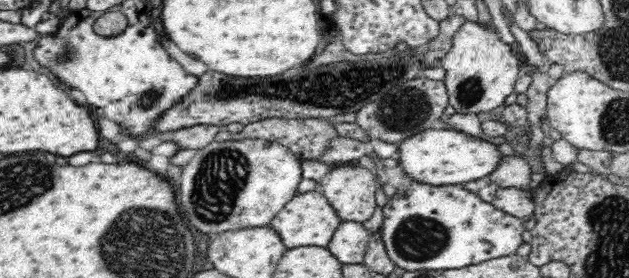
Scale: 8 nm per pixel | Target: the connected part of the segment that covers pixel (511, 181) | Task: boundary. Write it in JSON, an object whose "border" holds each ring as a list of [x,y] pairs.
{"border":[[[517,153],[516,156],[502,156],[499,167],[489,177],[499,188],[515,187],[532,191],[529,187],[531,174],[529,164]]]}

